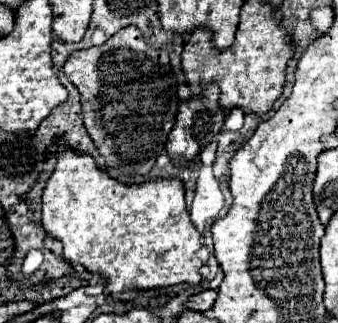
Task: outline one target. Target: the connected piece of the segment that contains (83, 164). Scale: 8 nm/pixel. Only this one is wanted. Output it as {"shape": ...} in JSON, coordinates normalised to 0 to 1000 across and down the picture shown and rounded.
{"shape":[[[183,437],[172,505],[124,604],[124,697],[142,728],[183,746],[189,796],[207,814],[237,814],[249,833],[296,845],[314,864],[314,901],[331,920],[361,926],[385,901],[592,876],[598,808],[580,789],[598,765],[592,715],[562,684],[544,622],[544,567],[521,548],[456,554],[414,573],[355,567],[308,536],[272,480],[225,474],[195,437]]]}

